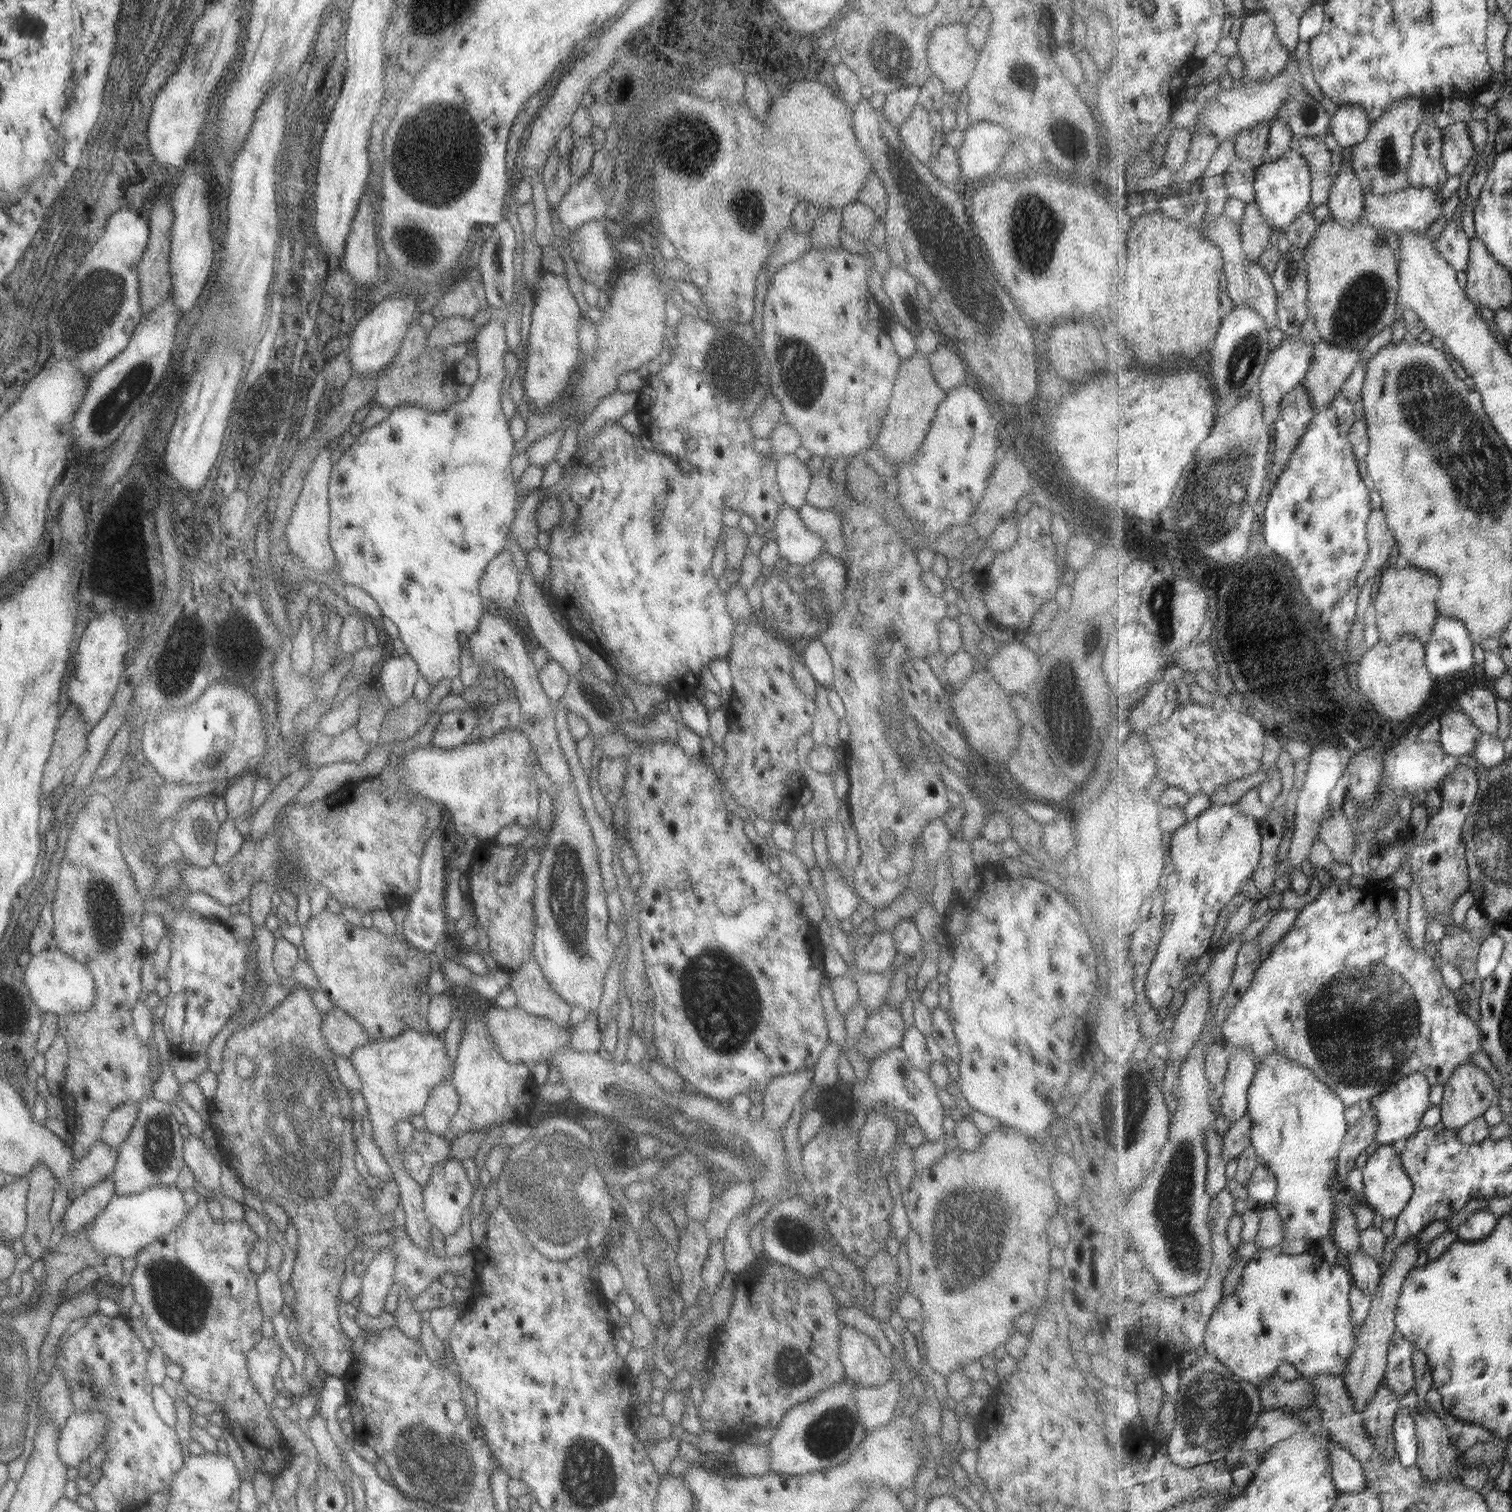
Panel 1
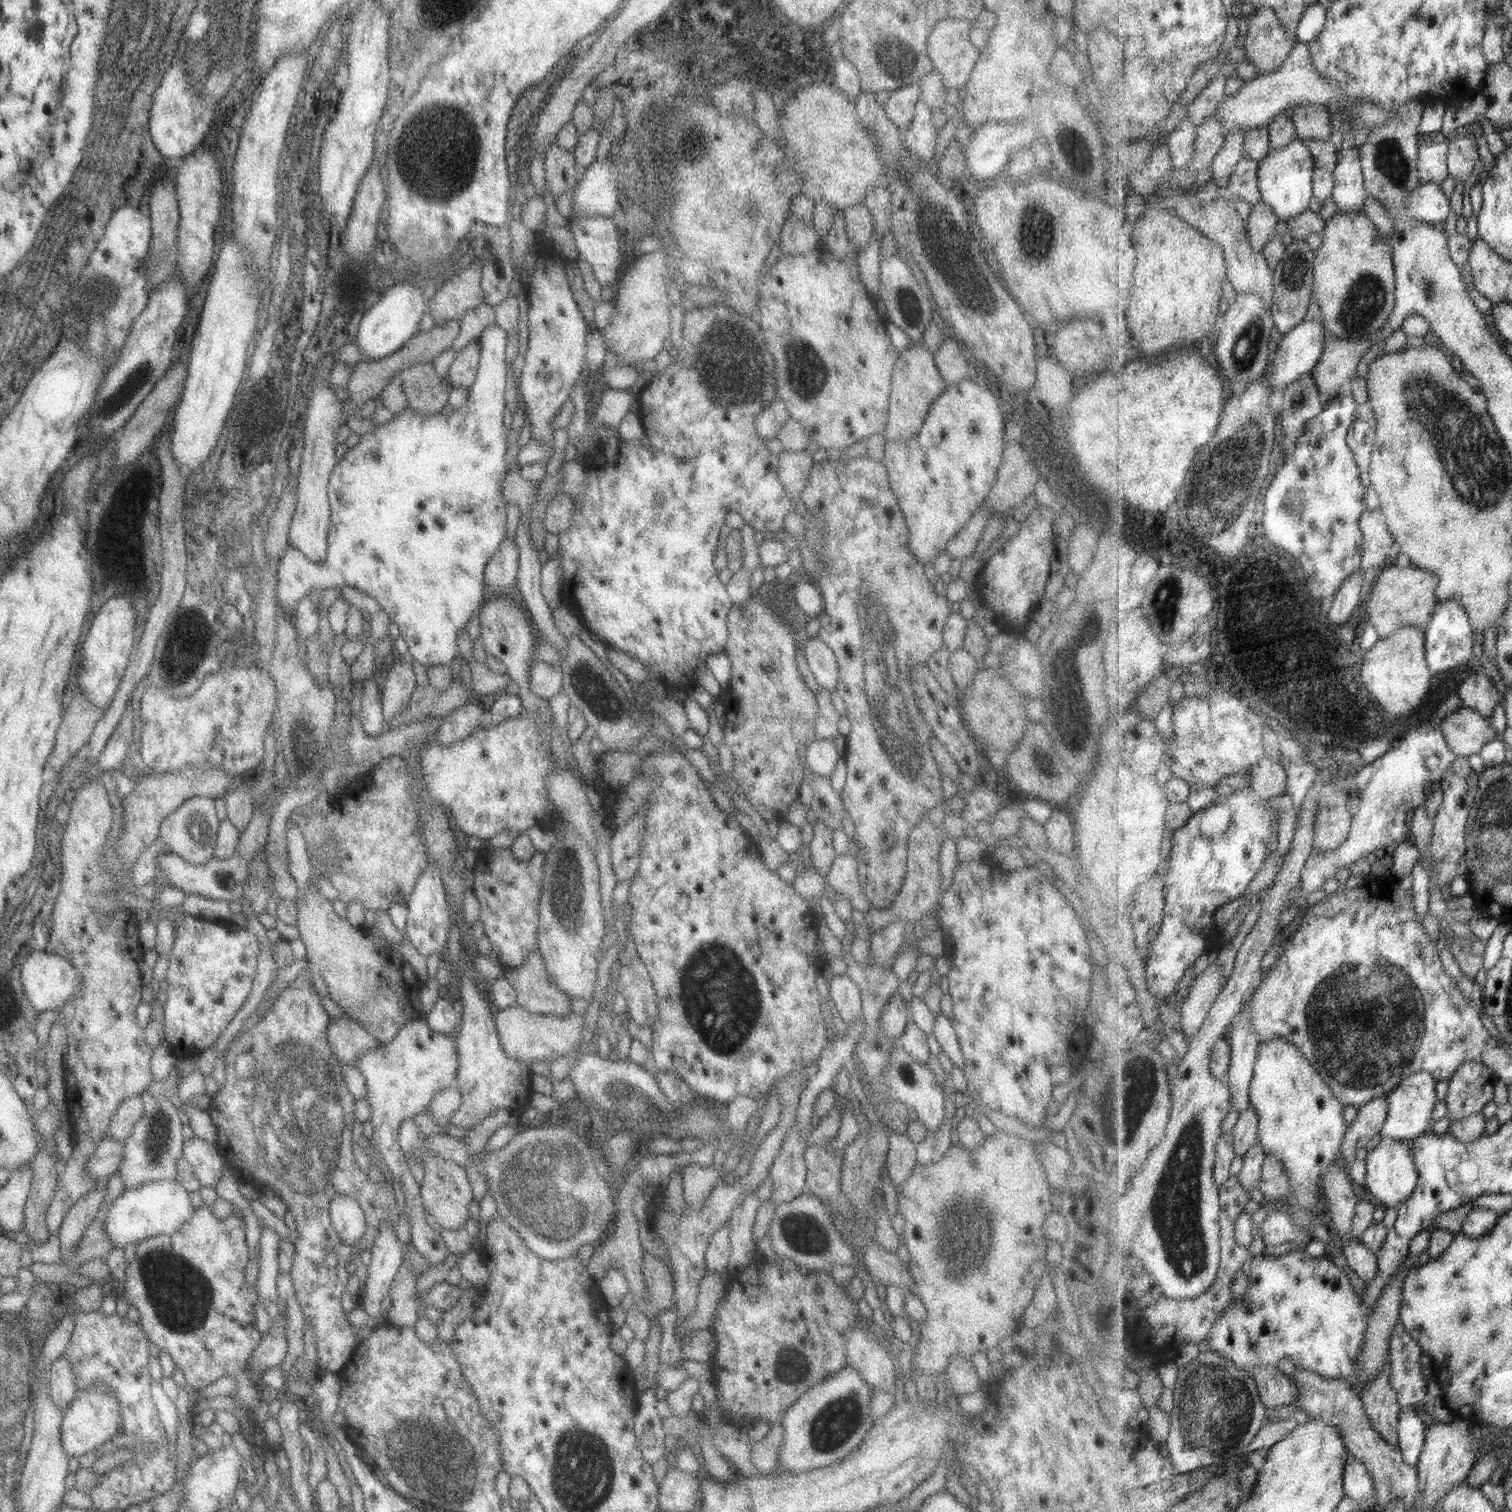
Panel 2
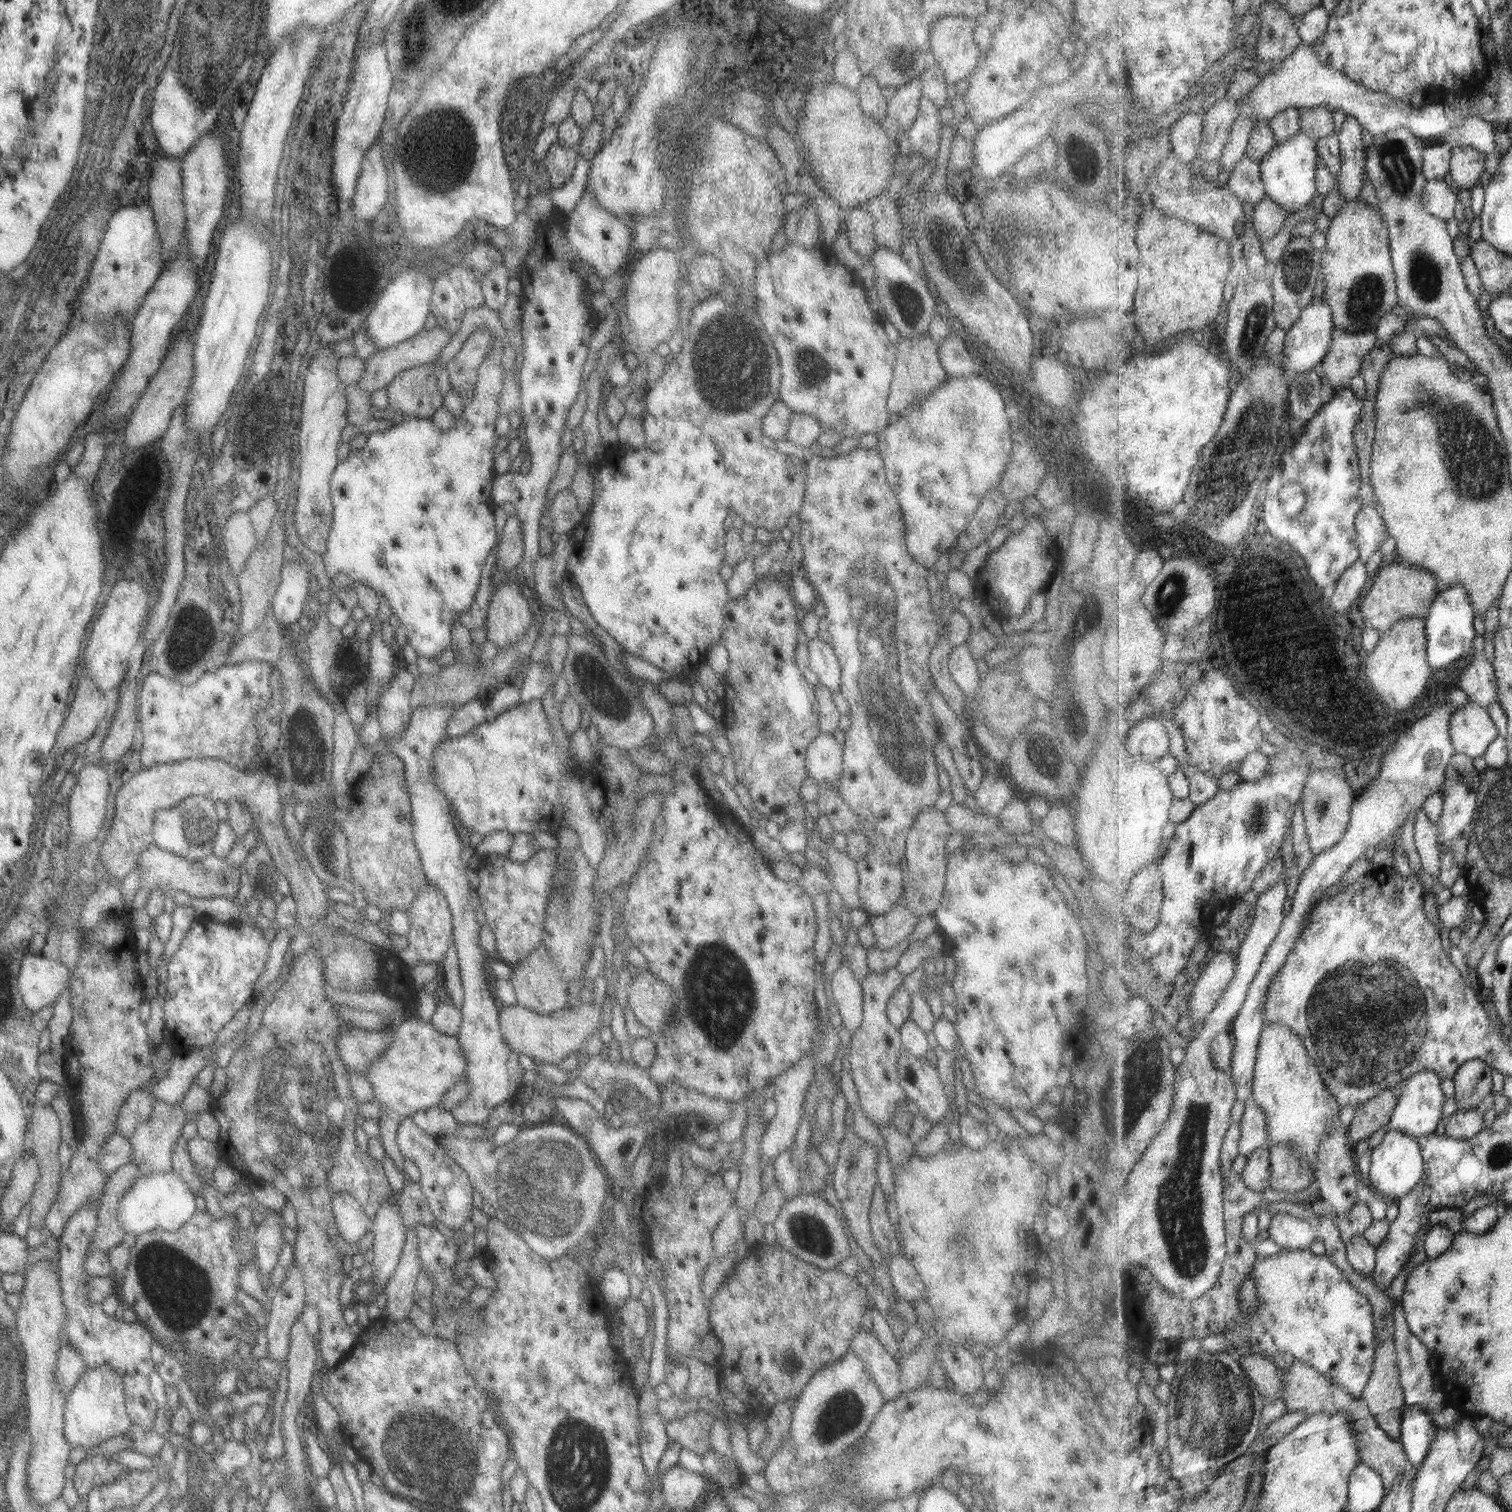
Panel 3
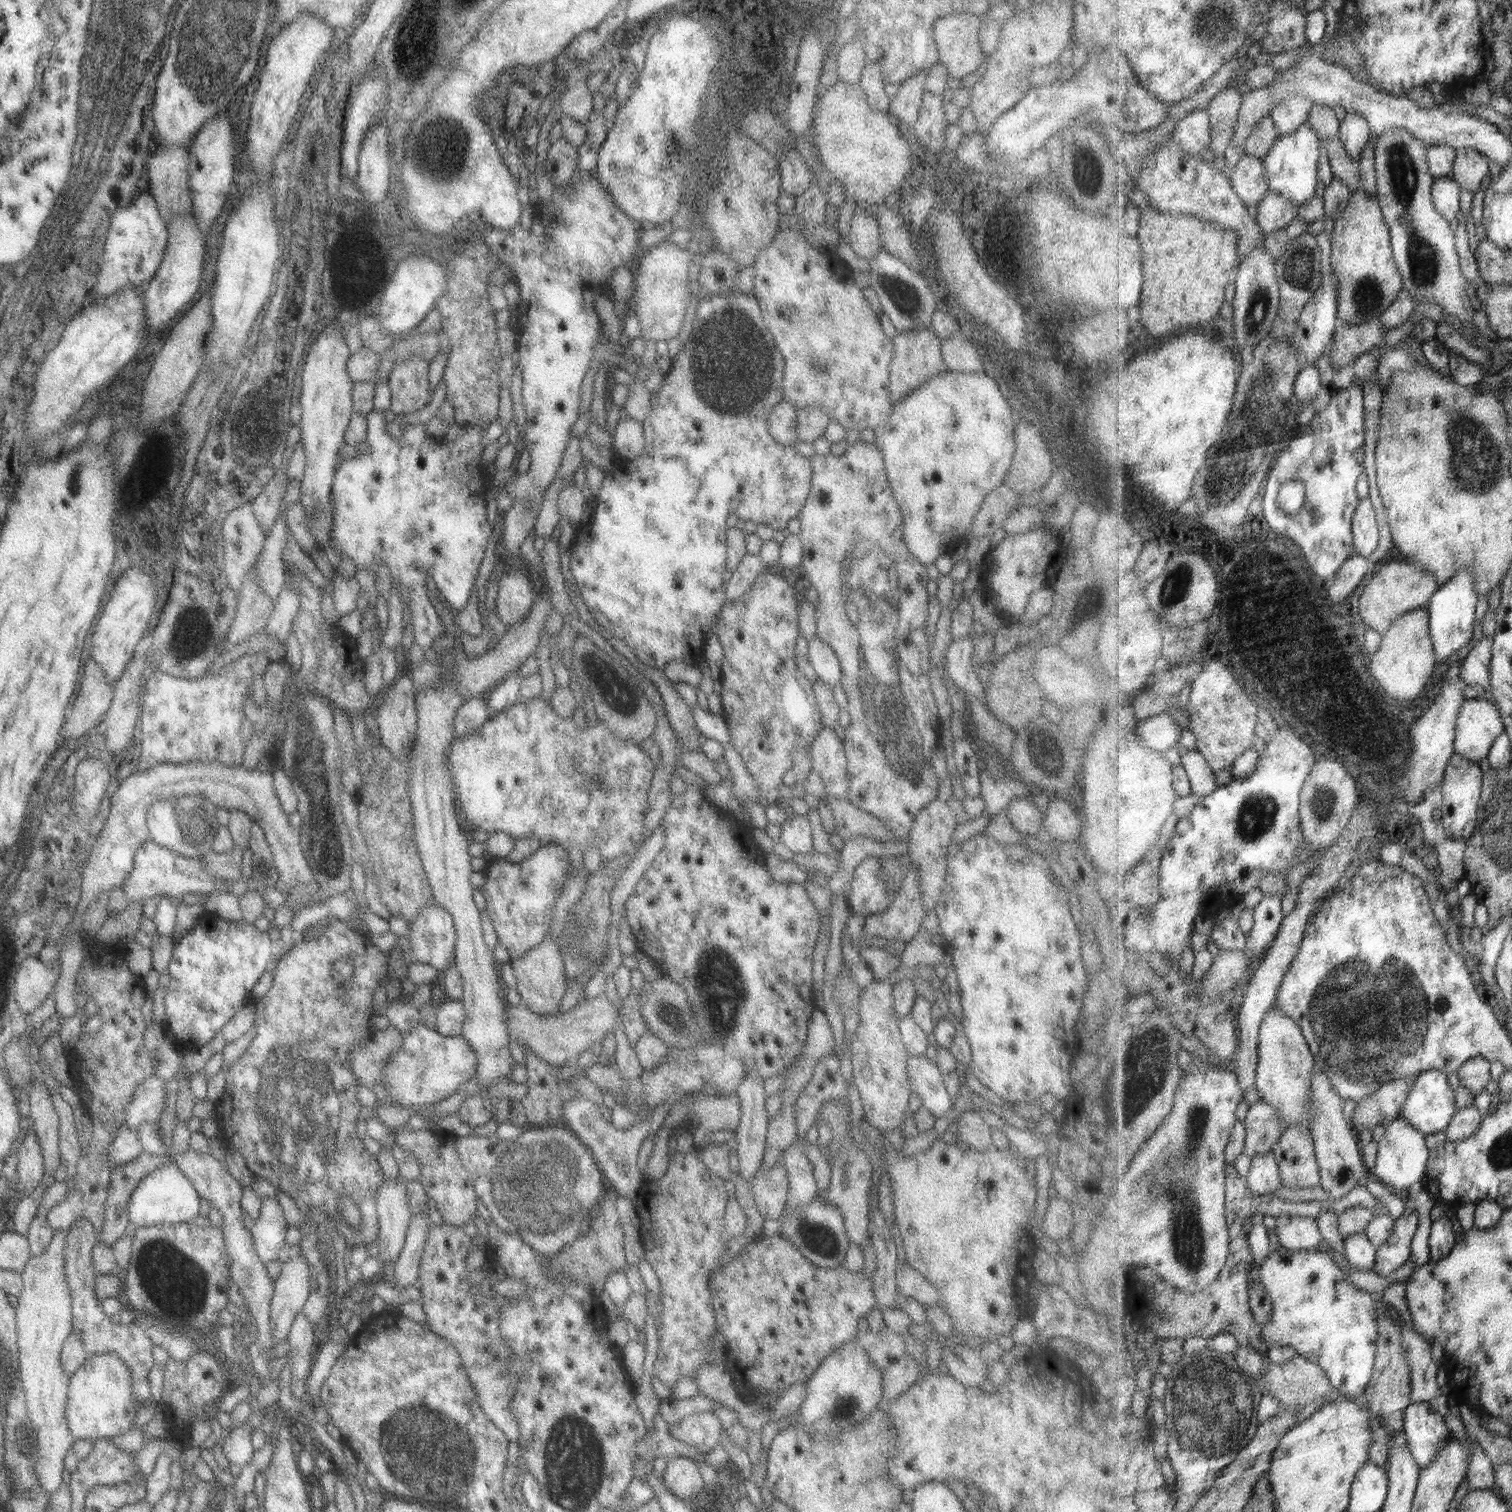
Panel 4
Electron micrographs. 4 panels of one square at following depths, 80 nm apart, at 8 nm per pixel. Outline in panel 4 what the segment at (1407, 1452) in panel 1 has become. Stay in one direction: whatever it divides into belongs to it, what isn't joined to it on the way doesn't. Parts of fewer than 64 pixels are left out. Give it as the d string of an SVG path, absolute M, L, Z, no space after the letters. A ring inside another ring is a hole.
M1423 1401L1406 1408L1403 1432L1414 1461L1422 1468L1430 1465L1451 1439L1457 1439L1446 1425L1445 1415Z

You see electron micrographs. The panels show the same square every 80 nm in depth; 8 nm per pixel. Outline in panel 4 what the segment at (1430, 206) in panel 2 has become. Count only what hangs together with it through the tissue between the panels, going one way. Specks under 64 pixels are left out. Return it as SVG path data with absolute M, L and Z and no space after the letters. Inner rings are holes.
M1441 177L1434 180L1433 197L1435 208L1447 220L1459 219L1459 198L1462 185L1453 177Z

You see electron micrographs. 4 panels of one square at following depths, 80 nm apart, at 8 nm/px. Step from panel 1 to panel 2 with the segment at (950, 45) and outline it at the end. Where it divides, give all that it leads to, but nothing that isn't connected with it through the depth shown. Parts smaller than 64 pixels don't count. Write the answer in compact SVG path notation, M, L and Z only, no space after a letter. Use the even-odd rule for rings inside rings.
M939 20L927 36L927 56L939 72L944 88L962 88L977 60L977 50L967 40L967 20ZM945 52L945 62L943 62Z

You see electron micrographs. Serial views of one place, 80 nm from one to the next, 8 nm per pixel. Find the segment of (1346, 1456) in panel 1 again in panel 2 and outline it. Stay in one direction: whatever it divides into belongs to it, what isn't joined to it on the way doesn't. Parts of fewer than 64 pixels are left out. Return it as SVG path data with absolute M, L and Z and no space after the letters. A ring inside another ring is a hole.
M1353 1455L1346 1458L1345 1475L1343 1482L1349 1498L1360 1503L1376 1498L1375 1483L1369 1469L1363 1461L1357 1460Z

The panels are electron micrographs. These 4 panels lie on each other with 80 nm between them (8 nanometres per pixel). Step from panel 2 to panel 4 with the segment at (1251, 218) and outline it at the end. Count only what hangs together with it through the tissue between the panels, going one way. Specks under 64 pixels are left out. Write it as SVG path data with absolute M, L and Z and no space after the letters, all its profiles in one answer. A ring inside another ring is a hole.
M1270 190L1268 195L1256 205L1256 210L1256 220L1266 236L1287 228L1288 224L1297 218L1299 204Z

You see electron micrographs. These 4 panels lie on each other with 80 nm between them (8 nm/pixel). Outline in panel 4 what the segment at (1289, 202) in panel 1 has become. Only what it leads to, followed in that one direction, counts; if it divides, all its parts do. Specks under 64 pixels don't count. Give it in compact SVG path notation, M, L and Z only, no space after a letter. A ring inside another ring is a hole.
M1307 122L1295 132L1282 136L1264 158L1264 165L1270 178L1270 190L1287 197L1291 202L1302 205L1317 194L1318 166L1322 156L1322 138Z

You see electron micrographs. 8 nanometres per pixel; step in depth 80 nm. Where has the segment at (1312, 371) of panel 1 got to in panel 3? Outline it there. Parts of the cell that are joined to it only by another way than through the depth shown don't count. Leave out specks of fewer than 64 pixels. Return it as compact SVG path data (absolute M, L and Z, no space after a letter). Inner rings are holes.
M1335 328L1329 352L1319 367L1333 390L1340 382L1348 384L1350 378L1361 373L1363 359L1377 344L1375 331L1353 333Z

